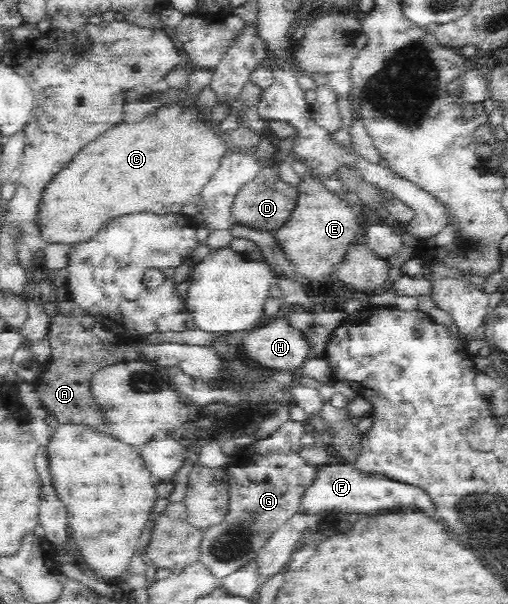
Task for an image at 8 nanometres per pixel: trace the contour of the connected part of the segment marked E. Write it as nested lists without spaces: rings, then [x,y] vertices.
[[[308,169],[297,187],[299,197],[295,211],[284,228],[274,231],[278,244],[289,261],[296,264],[303,282],[324,283],[335,276],[336,266],[344,261],[348,247],[362,238],[360,212],[350,207],[340,195],[330,193],[324,183]]]

